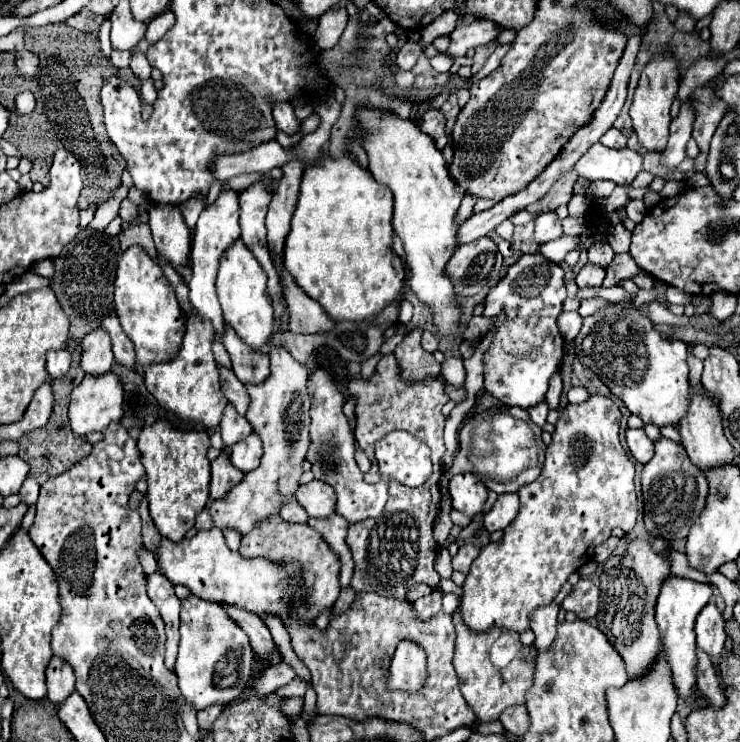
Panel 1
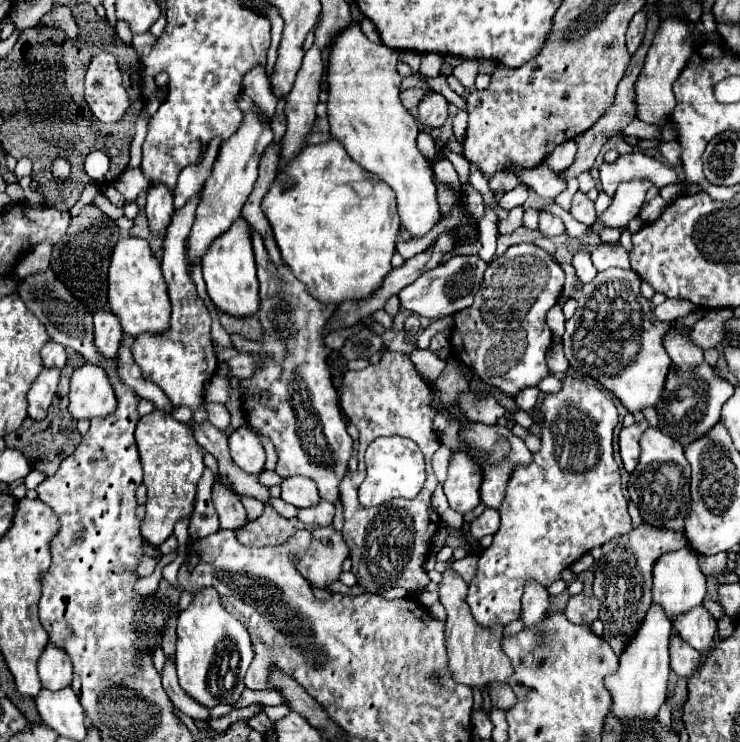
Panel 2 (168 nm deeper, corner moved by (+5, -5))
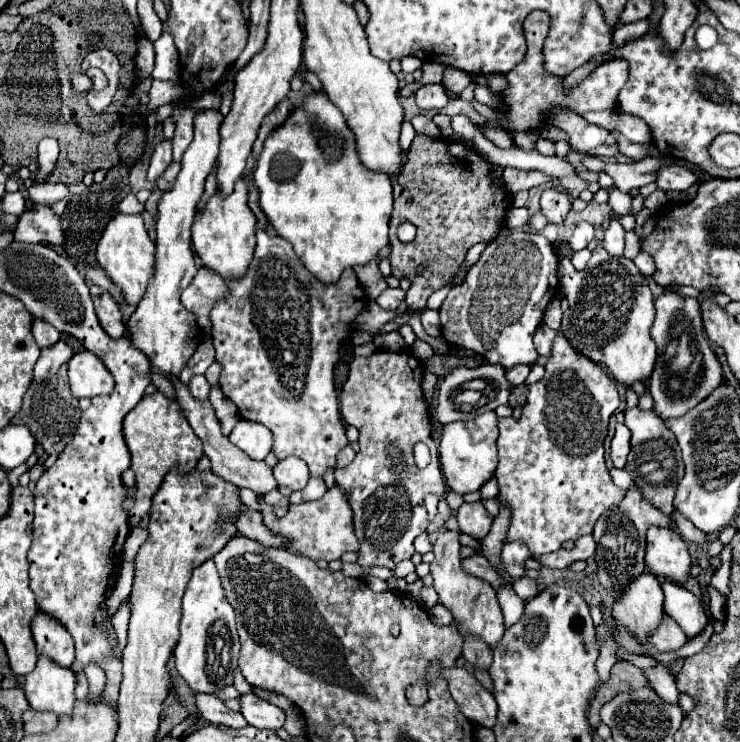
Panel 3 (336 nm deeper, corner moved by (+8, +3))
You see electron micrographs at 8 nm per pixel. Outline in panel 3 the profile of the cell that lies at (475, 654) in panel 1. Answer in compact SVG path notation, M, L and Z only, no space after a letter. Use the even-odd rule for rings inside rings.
M446 530L434 542L432 552L434 552L436 558L430 564L434 588L440 596L440 602L452 612L454 624L458 626L460 634L474 634L474 636L482 638L488 646L494 648L504 634L504 618L502 618L502 610L498 606L496 590L488 582L482 582L480 578L474 578L474 576L464 572L458 536L460 534L454 532L454 530Z

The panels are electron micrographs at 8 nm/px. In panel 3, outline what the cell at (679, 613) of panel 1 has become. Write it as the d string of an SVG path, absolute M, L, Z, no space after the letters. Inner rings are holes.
M650 526L646 534L646 566L652 574L670 582L684 582L690 564L688 546L676 530Z

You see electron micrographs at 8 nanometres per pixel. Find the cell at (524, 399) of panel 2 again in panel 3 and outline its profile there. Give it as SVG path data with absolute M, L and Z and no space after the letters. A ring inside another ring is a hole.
M512 366L512 370L506 370L506 378L512 386L518 386L526 380L526 376L530 374L528 366Z

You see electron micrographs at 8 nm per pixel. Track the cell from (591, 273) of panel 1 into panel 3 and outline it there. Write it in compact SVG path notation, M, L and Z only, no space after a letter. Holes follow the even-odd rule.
M582 220L582 222L576 224L576 230L574 230L572 238L570 238L570 248L572 248L572 250L582 250L582 248L586 248L586 246L590 244L592 238L594 238L594 228L592 228L592 224Z

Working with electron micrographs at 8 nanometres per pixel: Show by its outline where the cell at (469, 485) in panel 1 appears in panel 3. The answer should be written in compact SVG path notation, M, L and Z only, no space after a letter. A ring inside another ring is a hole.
M484 412L474 420L468 422L452 422L442 428L440 438L440 464L446 478L446 484L450 490L458 494L468 494L480 490L484 482L488 482L494 476L496 464L498 464L498 416L496 412Z

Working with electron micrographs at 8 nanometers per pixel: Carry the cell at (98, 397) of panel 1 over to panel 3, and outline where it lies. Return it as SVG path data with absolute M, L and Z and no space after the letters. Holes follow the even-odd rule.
M84 350L70 358L68 362L70 388L76 398L94 398L98 394L110 394L114 388L114 378L106 370L104 362L96 354Z

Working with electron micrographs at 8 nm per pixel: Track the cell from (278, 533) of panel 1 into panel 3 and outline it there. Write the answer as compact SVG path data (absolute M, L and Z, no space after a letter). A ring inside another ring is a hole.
M334 484L332 488L326 490L326 494L314 502L302 502L300 506L290 506L288 514L280 520L274 518L274 508L264 504L264 498L260 496L260 504L262 504L262 516L264 516L264 524L282 534L292 538L290 544L290 552L298 552L302 556L308 556L312 560L338 560L346 550L358 550L358 538L354 534L354 526L352 526L352 508L348 504L346 492Z

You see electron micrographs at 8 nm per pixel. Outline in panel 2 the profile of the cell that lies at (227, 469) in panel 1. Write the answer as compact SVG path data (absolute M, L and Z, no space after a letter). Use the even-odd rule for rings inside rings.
M219 480L213 484L213 506L219 514L221 528L239 530L245 526L245 508L241 504L241 498Z

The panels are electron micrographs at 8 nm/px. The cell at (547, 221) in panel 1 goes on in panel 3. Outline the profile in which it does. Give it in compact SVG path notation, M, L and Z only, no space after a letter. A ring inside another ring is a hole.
M546 188L542 192L542 198L540 198L540 206L542 206L542 214L548 218L548 222L554 222L554 224L562 224L572 202L570 202L570 196L566 190L562 188Z

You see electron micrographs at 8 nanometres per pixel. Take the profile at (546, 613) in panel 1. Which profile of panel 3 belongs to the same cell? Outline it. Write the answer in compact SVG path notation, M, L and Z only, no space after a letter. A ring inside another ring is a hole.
M504 540L500 556L504 560L506 572L512 578L524 576L524 560L528 558L528 550L526 550L526 546L522 546L522 542L506 542Z

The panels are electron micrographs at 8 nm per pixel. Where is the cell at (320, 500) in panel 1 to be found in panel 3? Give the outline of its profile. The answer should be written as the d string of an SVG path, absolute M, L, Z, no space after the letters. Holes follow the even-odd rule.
M284 458L274 466L274 478L280 486L288 486L290 490L302 490L302 486L306 486L308 482L308 466L300 460L300 458Z

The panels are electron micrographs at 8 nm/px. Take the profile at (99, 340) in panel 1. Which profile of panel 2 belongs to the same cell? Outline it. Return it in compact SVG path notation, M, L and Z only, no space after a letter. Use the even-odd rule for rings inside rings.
M105 310L95 312L95 340L93 340L93 344L97 346L97 352L103 358L113 360L121 340L123 340L123 330L121 330L117 316L113 316L111 312L105 312Z

